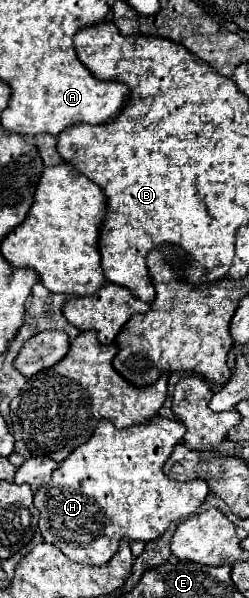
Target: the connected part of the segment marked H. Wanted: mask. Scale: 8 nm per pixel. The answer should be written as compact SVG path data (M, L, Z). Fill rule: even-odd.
M153 417L147 423L117 429L111 421L101 419L95 433L87 443L77 447L57 471L53 471L51 483L35 493L35 505L39 507L39 531L47 543L59 545L59 549L71 559L87 565L103 565L117 551L121 539L139 539L143 543L155 541L173 521L187 519L205 501L209 487L201 479L173 481L165 477L165 449L173 449L185 435L185 425L175 419Z

